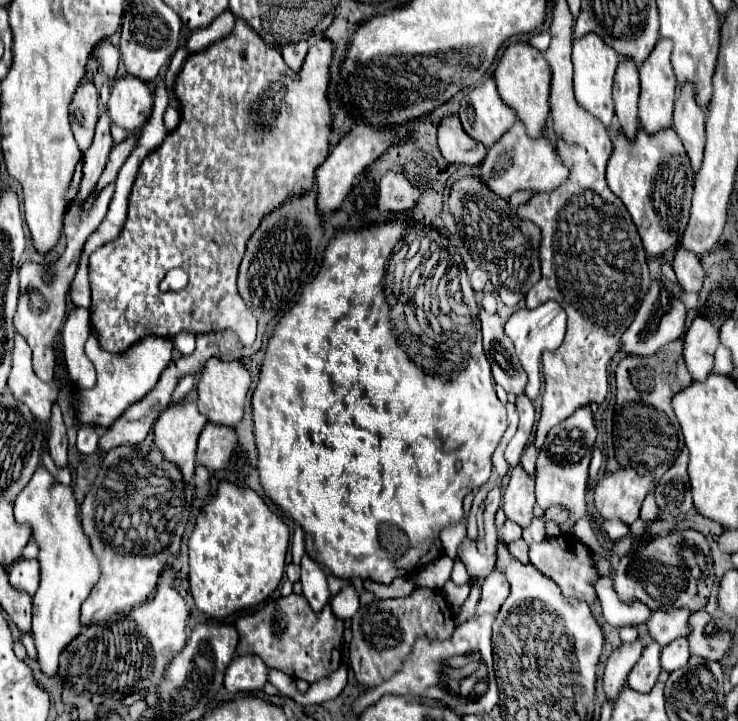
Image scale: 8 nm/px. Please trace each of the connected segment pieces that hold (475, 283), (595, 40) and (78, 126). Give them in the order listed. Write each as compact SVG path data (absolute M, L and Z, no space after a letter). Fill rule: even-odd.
M476 269L472 275L470 275L470 285L474 291L482 291L488 283L488 273L482 271L482 269Z
M588 33L582 39L574 41L572 61L574 61L574 91L578 103L608 127L614 117L612 83L614 83L616 69L620 65L620 55L614 53L614 49L610 49L596 33Z
M84 83L76 89L70 103L70 121L80 151L86 151L92 145L94 127L98 121L98 91L92 83Z

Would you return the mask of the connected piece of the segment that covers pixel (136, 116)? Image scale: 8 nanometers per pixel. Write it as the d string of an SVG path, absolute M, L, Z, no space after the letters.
M126 75L114 81L108 99L108 113L116 125L128 131L136 131L150 119L152 109L154 83L146 85L146 81L134 75Z

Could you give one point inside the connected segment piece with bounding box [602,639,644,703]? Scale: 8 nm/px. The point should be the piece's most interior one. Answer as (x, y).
(624, 658)

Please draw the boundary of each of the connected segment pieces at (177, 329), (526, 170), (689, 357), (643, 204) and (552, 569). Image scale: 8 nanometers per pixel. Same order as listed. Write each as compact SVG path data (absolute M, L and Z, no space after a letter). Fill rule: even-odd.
M236 19L236 27L234 31L216 41L214 45L210 45L208 49L204 49L202 53L192 53L188 55L182 71L178 73L176 79L176 95L180 99L182 105L182 119L180 125L166 137L166 141L152 151L140 165L140 171L136 175L132 193L130 193L130 205L128 205L128 219L124 225L124 231L118 239L98 247L94 251L94 255L90 257L90 285L92 285L92 307L90 307L90 317L92 317L92 325L98 331L100 343L106 351L110 353L126 353L134 343L138 343L142 337L148 335L156 335L156 337L174 337L182 331L188 333L212 333L212 331L222 331L222 329L232 329L242 345L252 345L256 339L256 317L246 309L246 303L242 301L242 297L236 291L236 277L238 277L238 261L242 259L246 241L250 237L250 233L254 233L254 229L258 227L258 221L262 219L262 215L266 215L270 209L278 207L286 197L294 197L300 195L304 191L310 189L310 185L314 185L314 171L318 169L318 165L328 157L330 151L330 131L332 131L332 111L328 105L328 85L330 85L330 61L332 61L332 43L328 39L320 39L314 45L310 45L310 51L306 55L306 61L302 65L300 73L292 73L284 61L278 49L266 45L252 29L250 25L246 25L246 21L238 21ZM174 267L182 267L188 273L188 285L182 291L168 291L162 293L158 289L158 283L164 279L164 275L174 269Z
M516 121L512 129L506 131L488 149L488 155L480 167L480 181L498 197L508 199L520 189L528 189L534 193L556 189L558 185L562 185L562 181L566 181L566 173L570 171L558 161L558 151L548 143L548 139L544 135L538 139L530 139L524 131L524 125Z
M696 317L684 335L684 359L696 381L706 381L712 373L718 345L718 329L706 317Z
M640 129L634 141L626 141L626 137L618 133L614 139L612 157L608 159L606 179L608 187L626 205L640 233L644 251L650 257L664 257L666 251L678 245L678 239L688 223L694 173L674 129L656 133L656 137L650 137Z
M560 535L556 539L544 539L542 543L530 545L530 563L538 571L542 571L546 577L554 579L566 597L582 599L588 605L592 605L596 601L596 593L594 593L594 587L590 583L592 579L598 577L596 569L594 569L594 561L588 553L588 547L584 543L580 543L576 537Z

